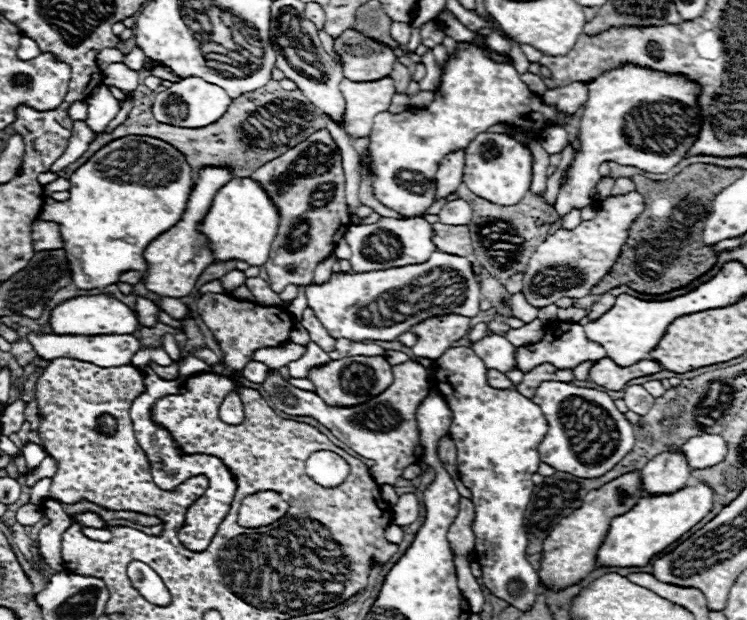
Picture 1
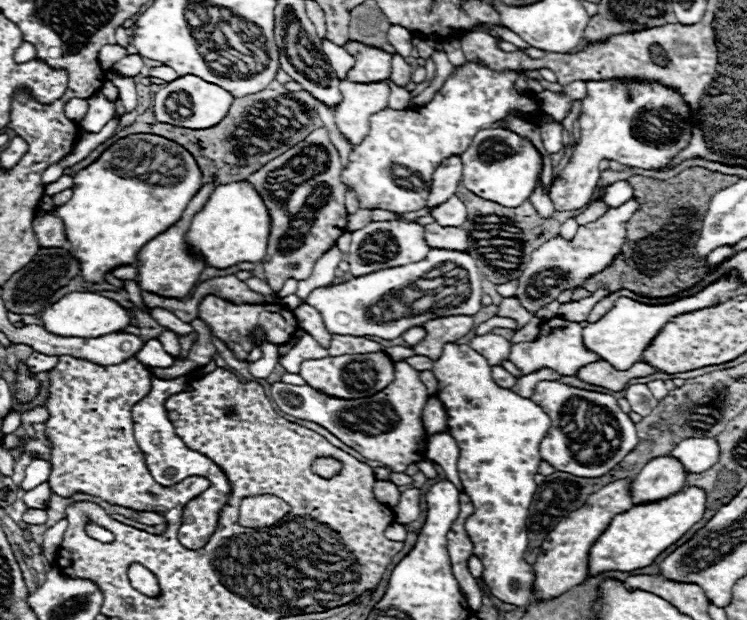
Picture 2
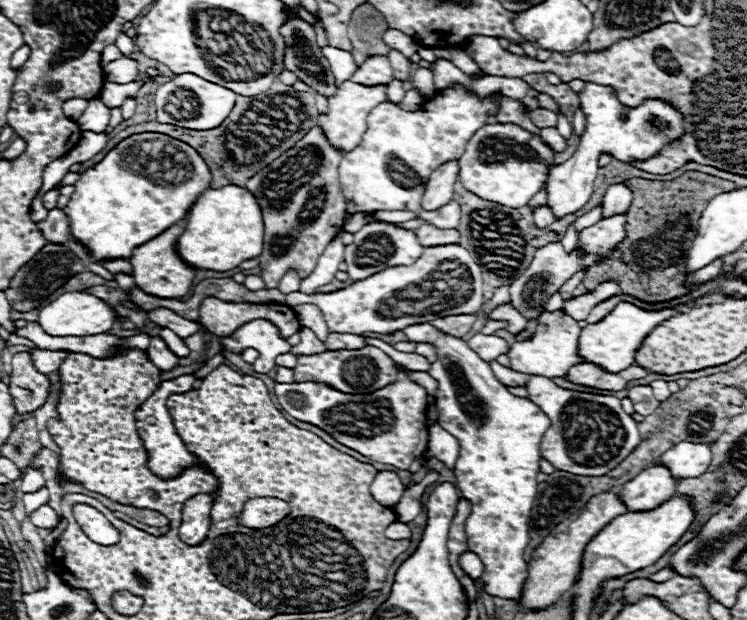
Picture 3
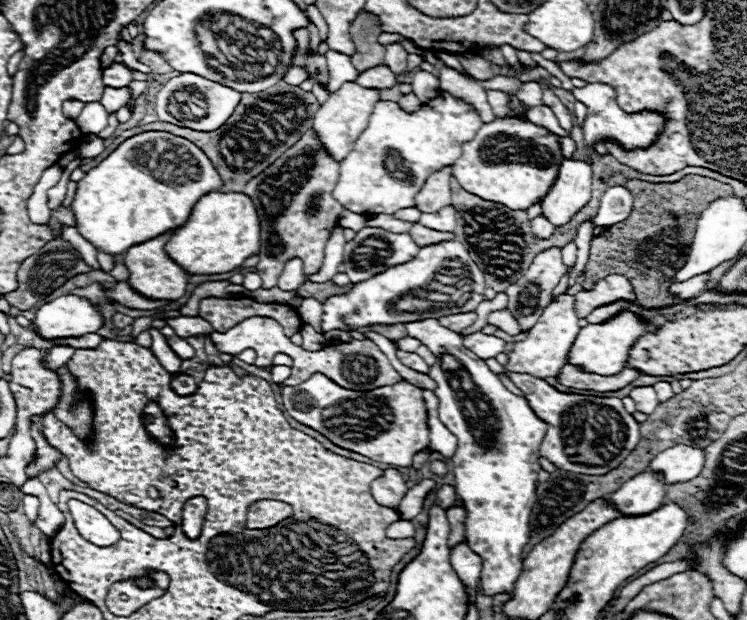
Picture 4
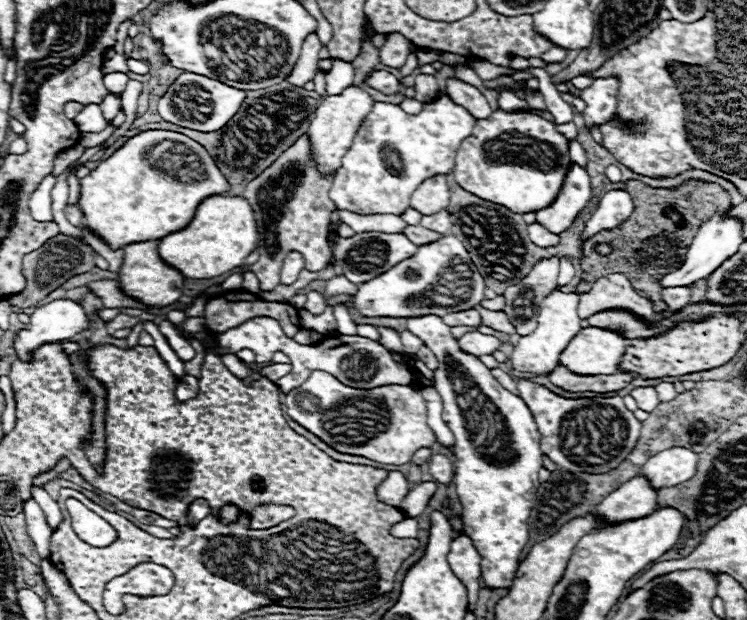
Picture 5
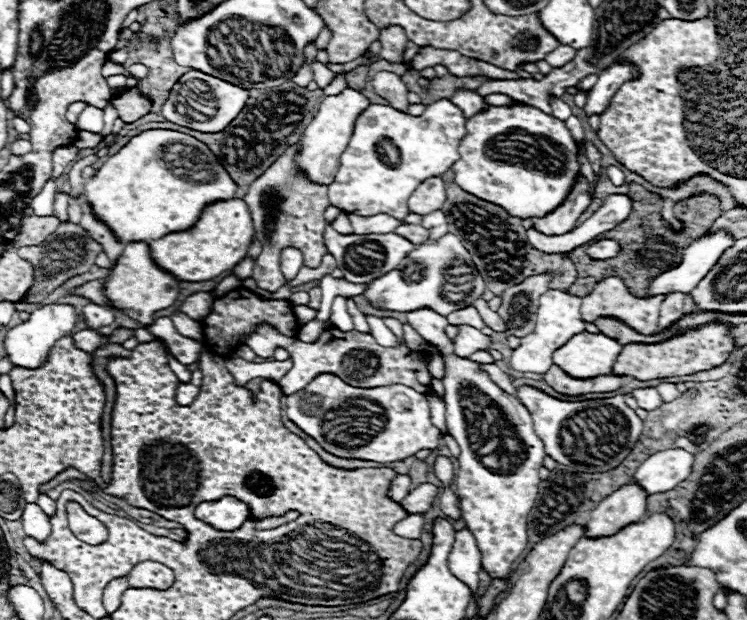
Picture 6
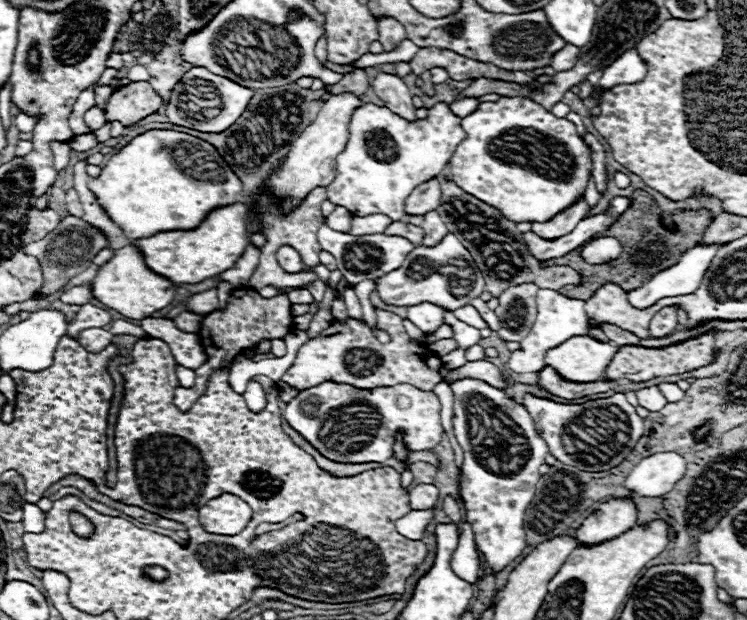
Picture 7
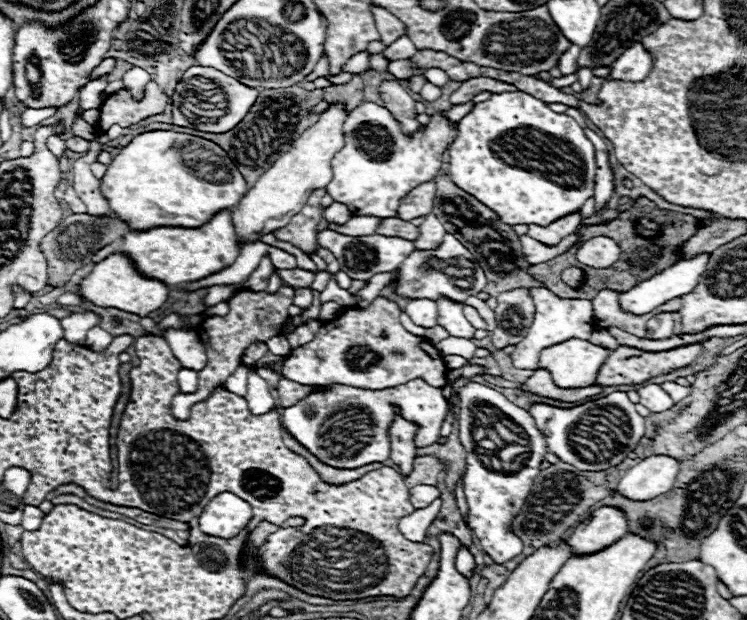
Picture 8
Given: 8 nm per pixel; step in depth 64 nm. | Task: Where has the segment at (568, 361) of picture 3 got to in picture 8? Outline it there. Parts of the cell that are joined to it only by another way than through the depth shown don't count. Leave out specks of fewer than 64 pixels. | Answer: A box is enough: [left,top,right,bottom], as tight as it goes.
[510,288,596,370]

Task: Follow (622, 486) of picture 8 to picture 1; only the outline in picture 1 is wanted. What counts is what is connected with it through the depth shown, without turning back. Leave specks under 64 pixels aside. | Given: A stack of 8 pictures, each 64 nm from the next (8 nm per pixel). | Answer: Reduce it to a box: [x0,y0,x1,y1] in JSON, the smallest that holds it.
[680,434,728,470]

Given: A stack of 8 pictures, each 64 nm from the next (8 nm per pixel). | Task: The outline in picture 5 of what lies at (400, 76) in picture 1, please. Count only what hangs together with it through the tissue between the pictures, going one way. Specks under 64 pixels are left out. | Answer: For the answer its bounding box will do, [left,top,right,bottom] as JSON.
[380,34,410,68]

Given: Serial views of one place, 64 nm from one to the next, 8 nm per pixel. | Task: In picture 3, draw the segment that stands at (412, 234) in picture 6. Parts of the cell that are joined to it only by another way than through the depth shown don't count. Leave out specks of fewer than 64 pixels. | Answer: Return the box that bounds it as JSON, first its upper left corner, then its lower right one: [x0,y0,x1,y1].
[416,224,460,246]

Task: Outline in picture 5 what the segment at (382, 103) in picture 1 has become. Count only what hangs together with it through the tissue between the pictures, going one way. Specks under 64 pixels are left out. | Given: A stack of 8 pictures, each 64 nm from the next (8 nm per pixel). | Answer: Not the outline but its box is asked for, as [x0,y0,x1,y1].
[308,84,374,174]

